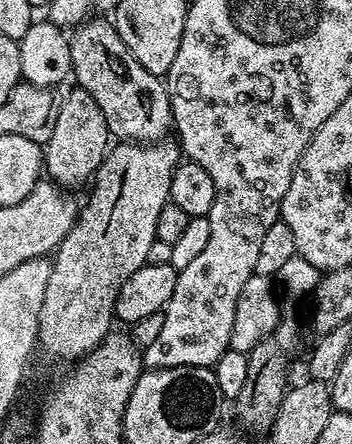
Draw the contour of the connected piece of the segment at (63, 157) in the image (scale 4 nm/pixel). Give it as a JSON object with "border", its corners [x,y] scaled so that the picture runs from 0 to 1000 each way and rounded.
{"border":[[[216,194],[199,198],[185,225],[179,216],[179,223],[165,232],[156,295],[148,297],[145,311],[122,329],[122,378],[148,412],[188,428],[219,428],[227,414],[250,417],[276,394],[276,378],[295,365],[298,345],[315,331],[315,309],[304,275],[293,266],[293,248],[281,248],[270,221],[259,221],[259,212],[247,212],[247,203]]]}

